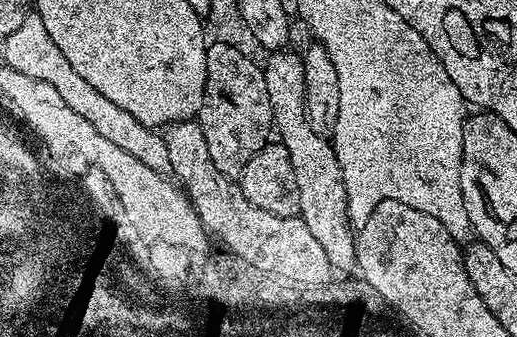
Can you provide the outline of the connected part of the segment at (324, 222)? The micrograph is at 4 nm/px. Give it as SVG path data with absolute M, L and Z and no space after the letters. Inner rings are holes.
M276 51L268 62L263 62L266 79L266 95L270 95L274 133L286 147L294 175L298 179L298 216L310 227L314 239L330 257L330 263L346 266L346 254L356 256L354 237L346 237L348 208L346 207L346 183L342 183L342 167L338 167L338 155L334 155L331 140L310 127L304 98L304 58L299 52Z

